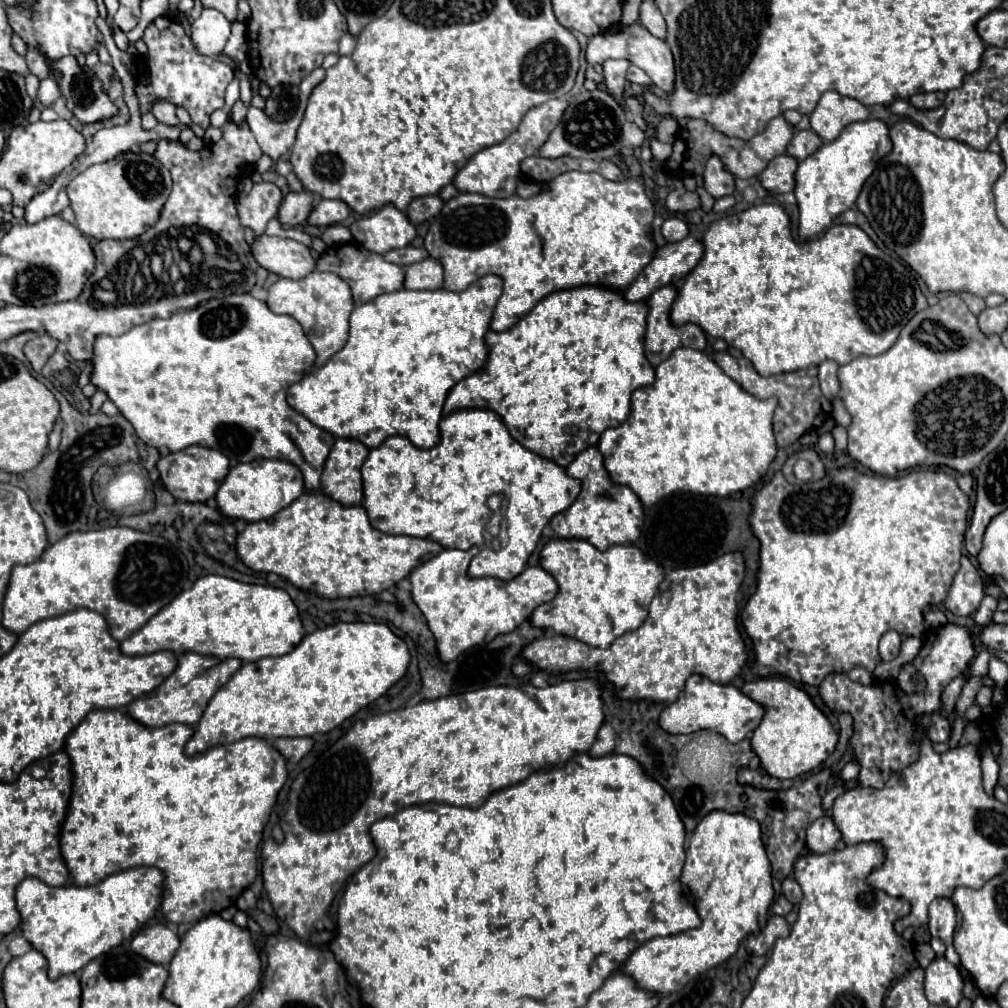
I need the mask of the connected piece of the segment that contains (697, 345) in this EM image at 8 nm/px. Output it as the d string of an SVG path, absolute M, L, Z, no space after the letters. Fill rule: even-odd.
M666 285L658 289L648 301L648 317L646 317L646 335L644 335L644 353L652 367L660 365L674 349L690 347L704 351L706 335L698 325L682 325L676 327L670 323L670 307L676 299L676 289Z

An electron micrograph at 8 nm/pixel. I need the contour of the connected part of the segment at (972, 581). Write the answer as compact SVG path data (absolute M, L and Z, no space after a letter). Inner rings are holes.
M964 555L960 559L960 571L954 577L954 583L950 587L950 593L944 601L944 605L954 615L966 617L978 609L982 597L984 597L982 577L980 577L976 565Z

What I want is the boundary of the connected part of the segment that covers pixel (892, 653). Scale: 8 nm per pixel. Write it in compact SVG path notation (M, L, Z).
M896 631L884 633L884 637L880 639L882 661L892 661L896 657L896 653L900 653L900 645L902 645L902 637Z

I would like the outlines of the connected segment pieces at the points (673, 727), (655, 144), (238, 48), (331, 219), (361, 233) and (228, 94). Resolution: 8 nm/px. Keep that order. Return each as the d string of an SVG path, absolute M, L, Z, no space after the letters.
M692 675L688 677L678 699L662 709L658 723L666 733L672 733L672 735L680 735L680 733L688 735L700 729L710 729L724 735L730 743L738 743L756 729L762 717L764 717L764 707L748 699L746 695L742 695L740 689L730 685L718 685L708 681L706 677Z
M650 137L650 149L652 149L654 161L666 161L670 157L670 145L660 143L656 137Z
M234 23L232 25L232 35L224 47L224 55L234 59L234 61L242 61L246 59L246 51L248 51L248 37L246 37L246 25L244 23Z
M322 199L310 213L310 225L334 225L342 223L350 215L350 207L344 201L332 201L332 199Z
M384 205L380 211L354 221L350 233L362 247L380 255L406 247L416 237L414 225L394 205Z
M234 78L225 91L225 104L228 107L228 121L232 119L232 106L240 99L239 80Z

